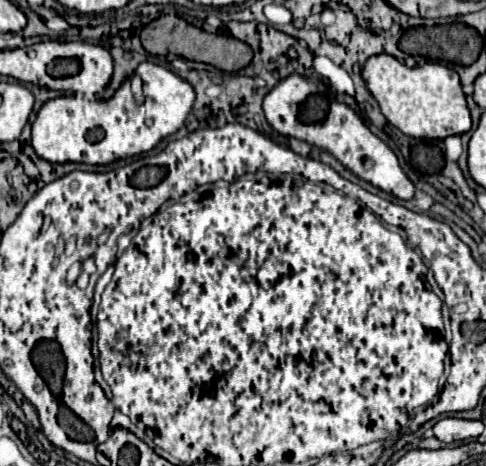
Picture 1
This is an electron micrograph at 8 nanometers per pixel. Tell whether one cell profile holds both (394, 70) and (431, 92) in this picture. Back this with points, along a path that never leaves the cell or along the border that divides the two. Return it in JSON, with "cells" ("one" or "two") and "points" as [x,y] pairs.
{"cells":"one","points":[[408,83]]}

